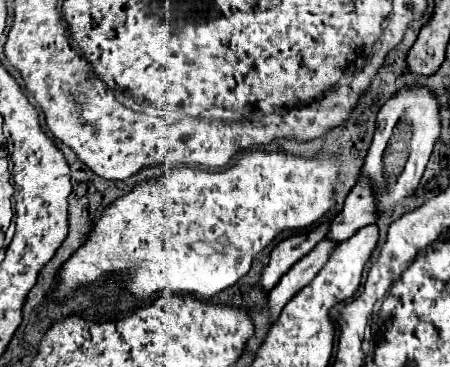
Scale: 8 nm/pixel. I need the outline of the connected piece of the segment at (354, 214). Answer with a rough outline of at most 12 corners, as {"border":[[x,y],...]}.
{"border":[[356,182],[326,234],[344,242],[376,222],[372,188]]}

